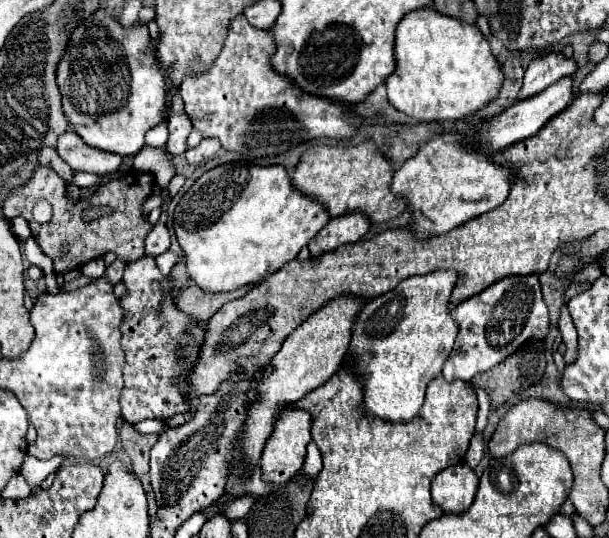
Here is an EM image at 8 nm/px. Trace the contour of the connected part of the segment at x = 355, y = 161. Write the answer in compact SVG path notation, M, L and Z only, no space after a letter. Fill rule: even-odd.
M361 144L351 148L315 146L301 156L291 176L291 182L301 194L321 202L329 212L329 218L361 212L371 224L379 224L379 220L381 222L393 220L407 206L405 198L391 194L389 190L391 176L393 176L393 164L385 160L383 154L379 154L379 150L373 144ZM379 202L381 202L381 214L379 214Z

